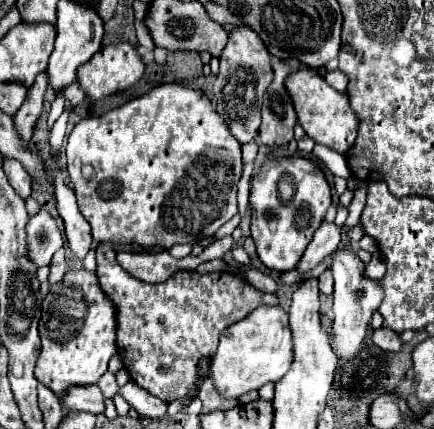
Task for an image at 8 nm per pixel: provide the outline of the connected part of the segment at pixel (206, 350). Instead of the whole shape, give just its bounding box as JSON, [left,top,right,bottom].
[95,243,277,403]

